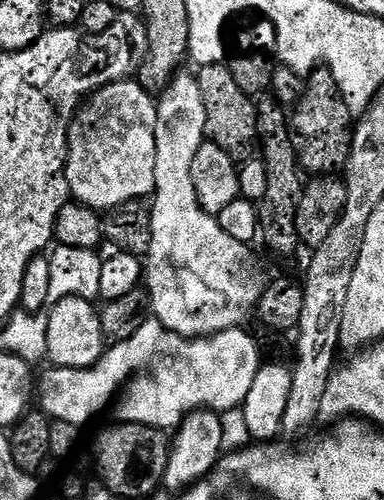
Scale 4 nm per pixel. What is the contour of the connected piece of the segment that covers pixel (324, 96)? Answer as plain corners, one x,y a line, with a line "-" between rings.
328,69
310,72
304,97
293,108
292,115
294,127
290,143
294,146
294,157
299,168
310,177
330,177
341,172
349,159
354,127
348,105
343,101
340,89

